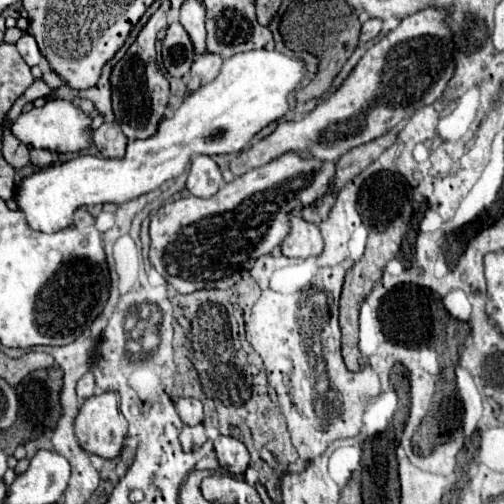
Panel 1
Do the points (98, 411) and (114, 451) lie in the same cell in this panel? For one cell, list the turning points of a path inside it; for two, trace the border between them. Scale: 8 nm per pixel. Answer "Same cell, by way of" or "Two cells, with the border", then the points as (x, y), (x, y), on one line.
Same cell, by way of (110, 450)

